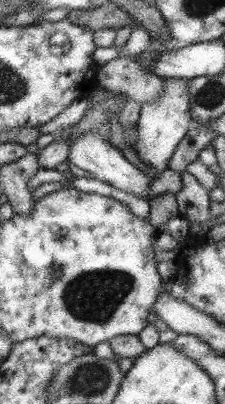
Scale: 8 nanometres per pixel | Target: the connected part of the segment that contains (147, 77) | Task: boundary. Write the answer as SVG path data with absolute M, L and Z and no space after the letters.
M123 55L99 67L96 81L101 89L120 91L127 100L140 104L156 103L163 89L163 80L158 75L143 70L135 60Z

